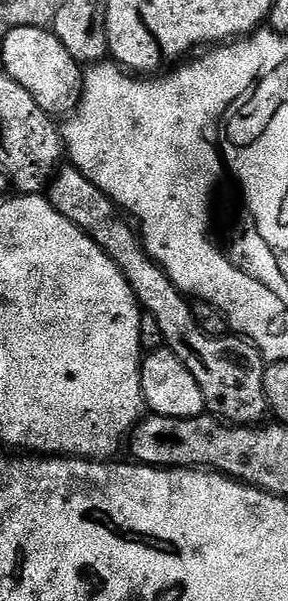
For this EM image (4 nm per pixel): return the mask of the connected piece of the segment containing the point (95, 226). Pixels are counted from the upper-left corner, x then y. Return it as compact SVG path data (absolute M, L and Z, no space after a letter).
M72 164L63 165L51 179L46 197L62 216L68 217L68 220L89 235L97 247L102 249L102 253L109 256L122 269L123 276L126 277L132 292L138 298L139 306L159 322L165 349L173 352L186 365L188 372L192 372L192 376L196 376L196 384L200 384L200 392L204 392L207 411L214 417L221 418L223 422L233 422L236 426L256 426L265 423L270 408L264 392L264 372L268 363L258 349L241 336L224 338L208 336L208 332L204 332L200 328L200 324L196 324L193 305L189 301L186 303L185 296L178 291L179 283L175 279L169 278L162 271L162 267L146 251L139 231L133 225L130 227L125 222L127 219L124 217L123 211L115 206L114 201L102 190L96 188L90 178L85 177Z

